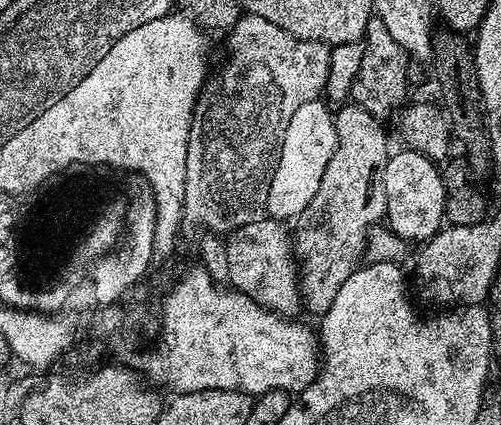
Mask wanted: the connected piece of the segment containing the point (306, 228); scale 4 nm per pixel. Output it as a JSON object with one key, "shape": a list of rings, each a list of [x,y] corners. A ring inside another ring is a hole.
{"shape":[[[342,104],[333,111],[334,123],[336,124],[336,140],[338,147],[332,156],[332,160],[328,160],[328,166],[324,168],[324,176],[320,180],[320,186],[316,188],[316,196],[312,196],[312,201],[308,203],[308,208],[304,208],[304,212],[300,212],[296,219],[298,227],[292,230],[292,249],[294,257],[300,263],[300,293],[302,296],[302,305],[308,311],[311,310],[315,316],[321,316],[328,312],[328,308],[332,308],[332,300],[336,296],[336,292],[340,292],[340,284],[344,284],[344,280],[348,280],[348,276],[352,276],[352,272],[358,269],[360,259],[366,253],[367,235],[370,231],[377,227],[379,223],[386,217],[386,201],[384,200],[384,188],[382,181],[384,180],[384,168],[386,167],[386,159],[392,153],[392,147],[386,143],[386,130],[382,127],[383,123],[375,114],[368,112],[363,106],[355,106],[353,104]]]}

